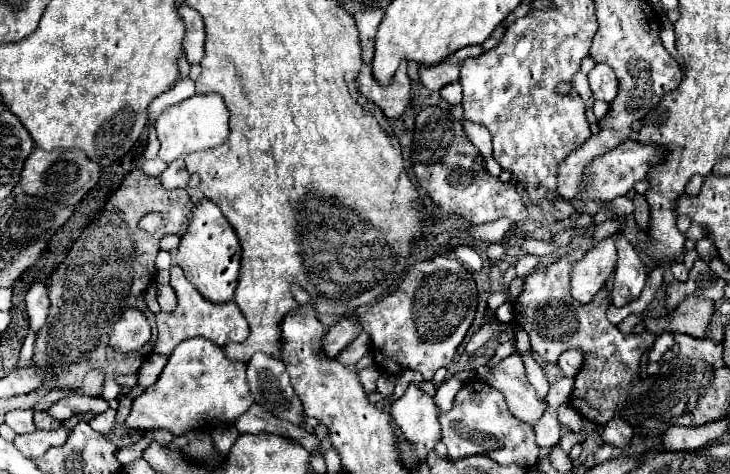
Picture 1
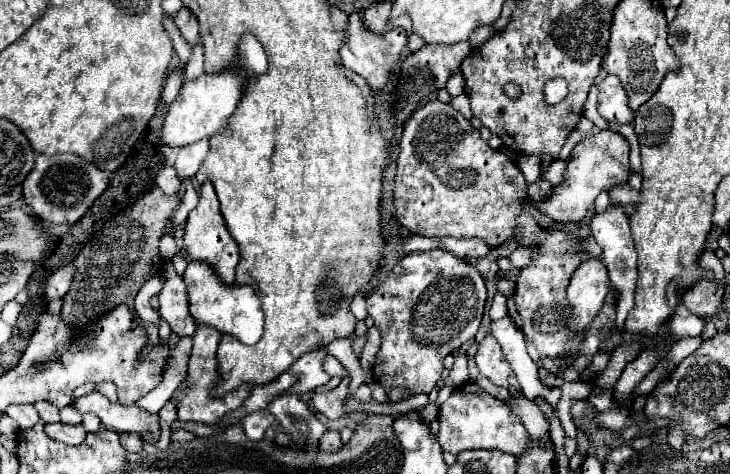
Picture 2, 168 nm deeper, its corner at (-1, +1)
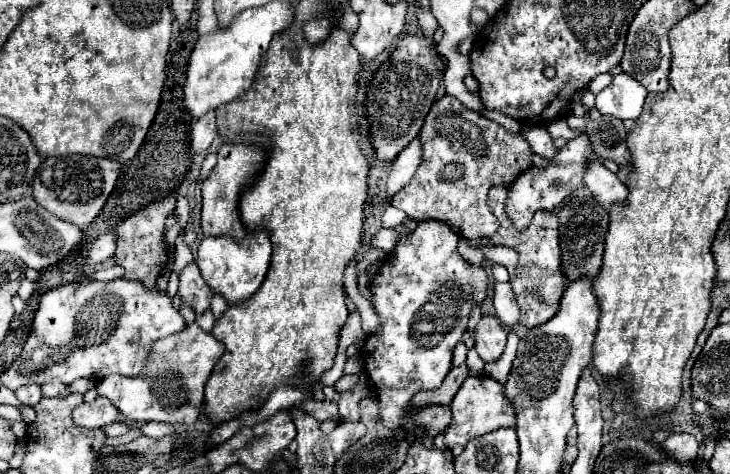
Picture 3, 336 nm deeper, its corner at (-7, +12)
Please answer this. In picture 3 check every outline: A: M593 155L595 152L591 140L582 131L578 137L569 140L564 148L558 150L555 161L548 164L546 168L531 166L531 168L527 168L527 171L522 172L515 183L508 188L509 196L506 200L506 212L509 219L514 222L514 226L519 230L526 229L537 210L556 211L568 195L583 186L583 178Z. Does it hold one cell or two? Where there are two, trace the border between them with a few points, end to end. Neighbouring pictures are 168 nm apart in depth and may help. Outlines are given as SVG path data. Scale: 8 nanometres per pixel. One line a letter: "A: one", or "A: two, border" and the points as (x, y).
A: one

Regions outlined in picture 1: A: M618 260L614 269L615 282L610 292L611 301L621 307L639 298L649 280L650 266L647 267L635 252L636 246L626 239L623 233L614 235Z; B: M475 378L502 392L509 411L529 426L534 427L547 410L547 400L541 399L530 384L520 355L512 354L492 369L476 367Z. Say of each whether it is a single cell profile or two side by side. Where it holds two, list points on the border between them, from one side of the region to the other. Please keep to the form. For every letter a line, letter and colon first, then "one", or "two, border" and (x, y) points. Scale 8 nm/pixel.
A: one
B: one

